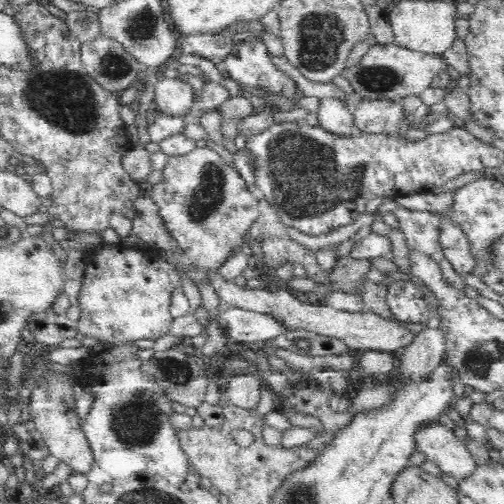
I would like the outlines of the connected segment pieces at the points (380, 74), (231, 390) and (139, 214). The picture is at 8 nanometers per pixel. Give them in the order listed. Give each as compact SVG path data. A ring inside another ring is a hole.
M375 44L368 52L360 58L358 64L349 64L343 70L342 75L353 88L353 92L360 94L362 98L368 100L398 100L404 96L419 95L425 88L431 87L435 76L439 76L442 71L448 70L448 64L441 55L424 54L420 51L413 51L409 48L402 48L397 44Z
M228 375L225 399L240 408L256 408L261 395L261 379L256 375Z
M138 195L130 203L135 217L131 218L131 234L138 236L146 245L156 246L158 249L174 249L175 242L169 237L162 219L158 216L158 208L151 197Z

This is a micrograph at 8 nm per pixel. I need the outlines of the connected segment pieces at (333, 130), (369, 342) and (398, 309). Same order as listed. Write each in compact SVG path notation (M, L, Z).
M323 97L317 112L319 126L331 135L346 138L355 135L354 117L351 108L342 98Z
M219 273L211 275L211 285L214 291L220 297L223 307L233 307L266 314L272 317L280 326L288 331L302 330L312 332L318 335L338 338L342 340L350 349L359 353L366 350L384 350L385 352L395 352L402 348L408 348L408 344L413 342L414 334L406 330L406 327L400 326L397 322L384 320L384 318L372 313L366 309L363 312L345 312L344 310L335 310L327 305L315 306L301 302L295 294L285 287L277 292L269 292L263 289L250 289L247 286L238 286L234 283L228 283L219 276Z
M394 281L387 286L386 303L391 312L396 314L400 321L405 323L425 322L431 318L432 312L428 310L428 305L424 301L421 292L418 290L415 282L412 281Z

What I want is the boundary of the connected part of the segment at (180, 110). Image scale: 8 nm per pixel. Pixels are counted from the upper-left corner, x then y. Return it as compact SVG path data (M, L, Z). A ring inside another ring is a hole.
M160 78L154 82L153 113L186 116L194 102L194 89L184 80Z

